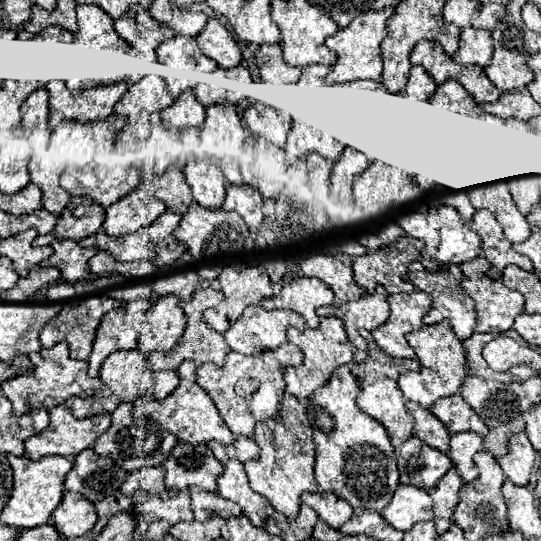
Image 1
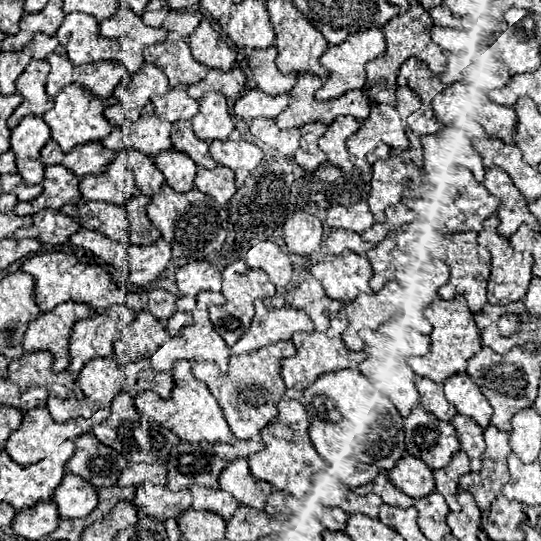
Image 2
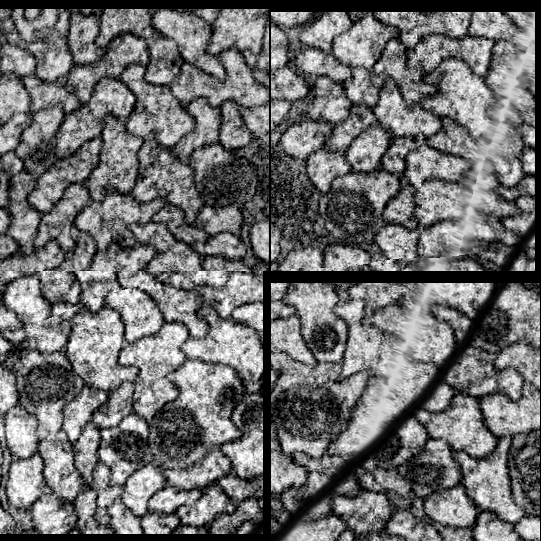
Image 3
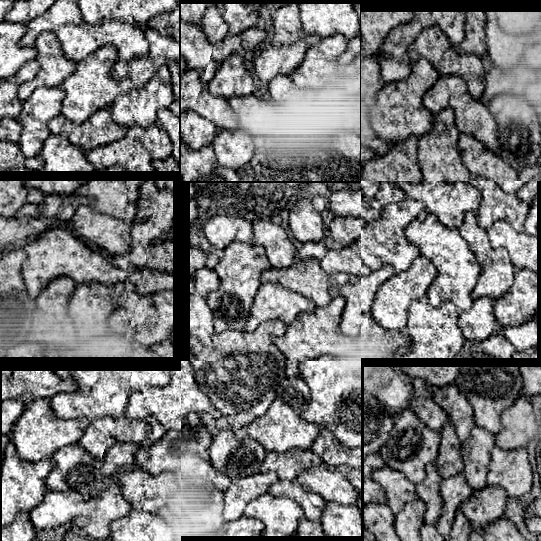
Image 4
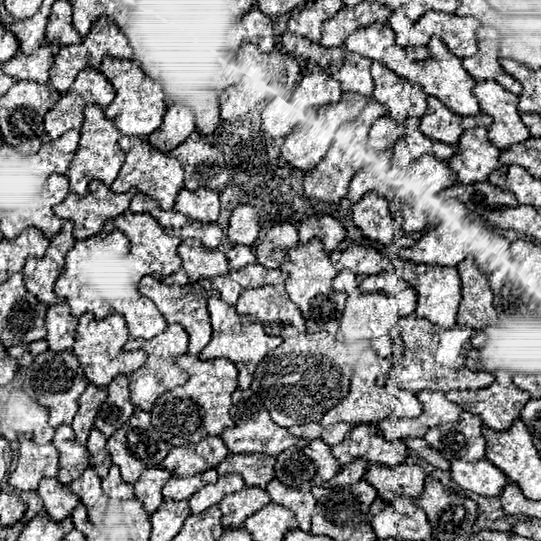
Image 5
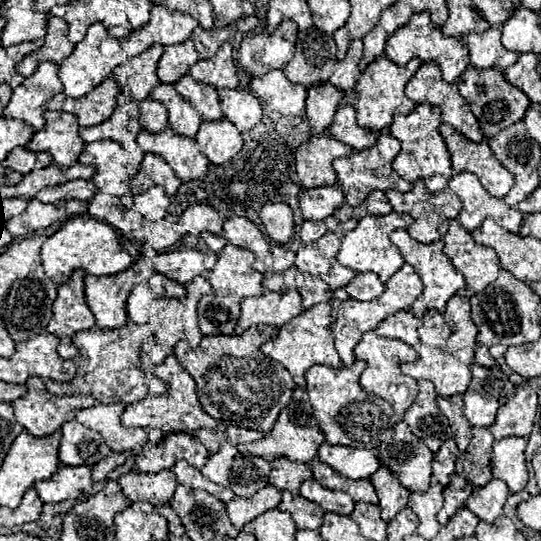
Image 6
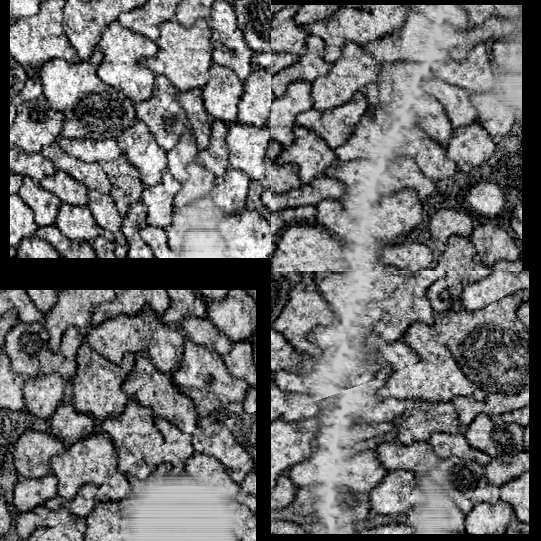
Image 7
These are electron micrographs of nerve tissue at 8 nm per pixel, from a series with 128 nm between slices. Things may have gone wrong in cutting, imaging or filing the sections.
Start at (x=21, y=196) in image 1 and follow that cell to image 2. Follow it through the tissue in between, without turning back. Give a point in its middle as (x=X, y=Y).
(x=5, y=164)

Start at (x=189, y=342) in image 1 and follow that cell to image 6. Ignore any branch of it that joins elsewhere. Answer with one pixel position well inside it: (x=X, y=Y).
(x=175, y=320)

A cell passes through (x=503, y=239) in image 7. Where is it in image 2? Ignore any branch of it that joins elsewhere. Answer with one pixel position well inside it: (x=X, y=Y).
(x=267, y=255)

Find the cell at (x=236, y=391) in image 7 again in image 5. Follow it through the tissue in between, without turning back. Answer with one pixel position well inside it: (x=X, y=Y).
(x=20, y=111)

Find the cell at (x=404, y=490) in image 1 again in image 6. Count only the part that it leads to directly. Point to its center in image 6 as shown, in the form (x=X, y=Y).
(x=393, y=497)

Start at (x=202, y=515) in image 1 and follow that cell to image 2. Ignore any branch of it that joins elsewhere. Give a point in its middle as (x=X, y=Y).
(x=216, y=500)

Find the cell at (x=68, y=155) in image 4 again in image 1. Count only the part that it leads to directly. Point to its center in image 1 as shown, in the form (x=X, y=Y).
(x=81, y=219)

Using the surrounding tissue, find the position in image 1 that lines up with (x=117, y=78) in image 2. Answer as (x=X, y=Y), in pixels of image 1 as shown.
(x=125, y=86)

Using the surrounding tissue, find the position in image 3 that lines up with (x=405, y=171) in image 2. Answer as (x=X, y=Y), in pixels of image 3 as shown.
(x=160, y=173)

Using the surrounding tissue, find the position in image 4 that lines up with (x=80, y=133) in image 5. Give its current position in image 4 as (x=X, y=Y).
(x=457, y=137)

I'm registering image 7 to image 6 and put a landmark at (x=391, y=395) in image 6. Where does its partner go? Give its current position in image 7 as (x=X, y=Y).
(x=132, y=92)

